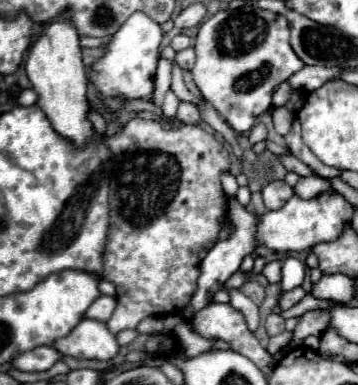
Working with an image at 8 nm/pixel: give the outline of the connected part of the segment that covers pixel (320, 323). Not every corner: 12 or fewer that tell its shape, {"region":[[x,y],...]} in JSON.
{"region":[[327,311],[301,315],[291,347],[309,335],[321,335],[329,327]]}

